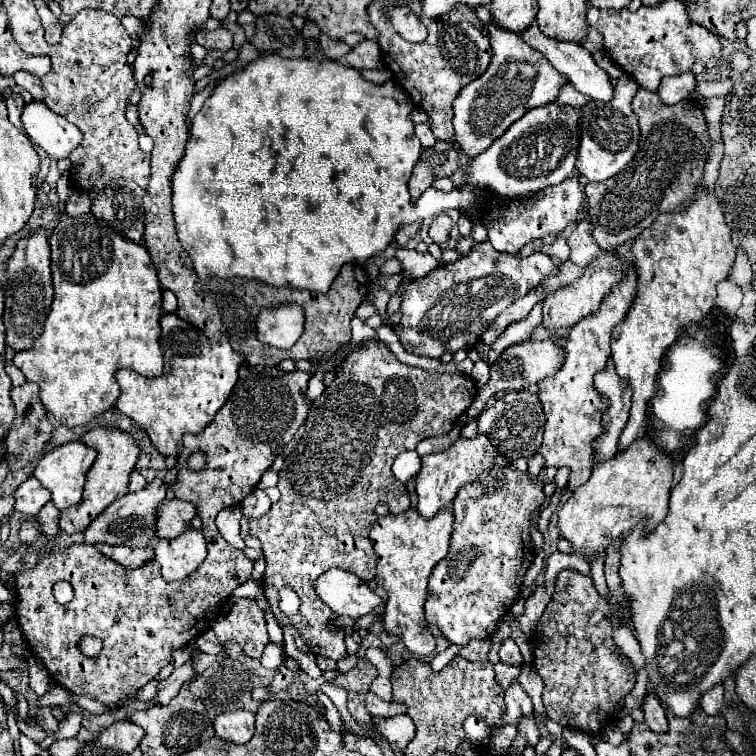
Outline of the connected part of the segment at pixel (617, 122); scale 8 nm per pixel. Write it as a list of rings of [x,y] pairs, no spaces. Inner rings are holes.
[[[621,75],[609,103],[589,101],[579,109],[579,149],[575,169],[587,181],[605,181],[617,175],[633,159],[639,145],[639,125],[631,101],[637,95],[637,89],[639,85],[633,81],[633,77]]]

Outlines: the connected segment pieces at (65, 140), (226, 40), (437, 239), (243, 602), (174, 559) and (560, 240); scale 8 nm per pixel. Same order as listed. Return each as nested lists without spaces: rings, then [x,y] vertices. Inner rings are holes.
[[[43,101],[25,105],[21,123],[29,139],[57,161],[69,157],[69,153],[81,143],[81,131],[65,121],[65,117],[53,113]]]
[[[219,27],[215,31],[201,31],[197,33],[195,41],[205,49],[217,49],[223,53],[233,47],[233,35],[225,27]]]
[[[441,213],[441,215],[437,215],[437,217],[433,219],[433,223],[429,225],[429,237],[433,239],[433,243],[441,245],[441,243],[445,243],[445,241],[449,239],[451,229],[453,229],[451,217],[445,215],[445,213]]]
[[[239,599],[229,615],[213,623],[213,631],[219,641],[235,641],[243,647],[243,653],[261,659],[265,645],[269,643],[263,609],[253,599]]]
[[[189,527],[175,539],[161,539],[155,545],[155,559],[161,563],[165,581],[183,581],[207,557],[207,545],[201,529]]]
[[[557,237],[555,243],[543,245],[539,251],[545,253],[545,255],[549,255],[557,263],[563,263],[565,259],[569,259],[569,247],[567,247],[567,239],[565,237]]]

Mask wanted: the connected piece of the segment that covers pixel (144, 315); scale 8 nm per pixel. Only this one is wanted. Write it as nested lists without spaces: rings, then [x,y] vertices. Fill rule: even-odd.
[[[85,213],[79,217],[59,215],[57,225],[51,229],[49,235],[49,247],[51,277],[55,289],[51,313],[45,321],[41,339],[33,343],[33,349],[15,353],[13,363],[23,371],[27,381],[35,381],[41,387],[39,397],[45,403],[47,411],[51,411],[59,423],[67,427],[79,427],[115,405],[121,393],[115,379],[117,369],[129,367],[145,377],[163,375],[159,325],[159,319],[163,315],[163,289],[147,247],[125,239],[93,213]]]

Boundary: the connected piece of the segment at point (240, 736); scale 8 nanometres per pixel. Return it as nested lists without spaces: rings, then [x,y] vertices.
[[[243,709],[221,713],[213,721],[213,727],[221,739],[237,743],[237,745],[245,745],[255,735],[255,713],[243,711]]]

